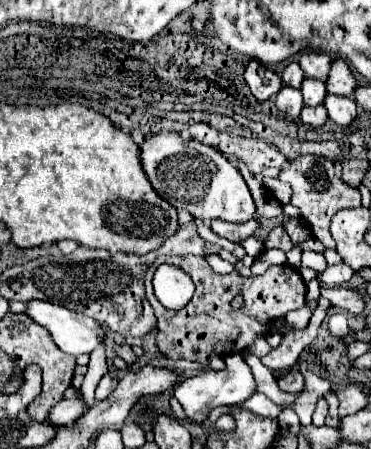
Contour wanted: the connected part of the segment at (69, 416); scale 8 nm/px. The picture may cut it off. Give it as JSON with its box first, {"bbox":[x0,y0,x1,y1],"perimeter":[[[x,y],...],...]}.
{"bbox":[46,398,84,426],"perimeter":[[[82,398],[62,400],[62,402],[58,402],[58,406],[54,406],[54,410],[50,410],[46,422],[52,424],[52,426],[72,424],[82,412],[84,412],[84,402],[82,402]]]}

